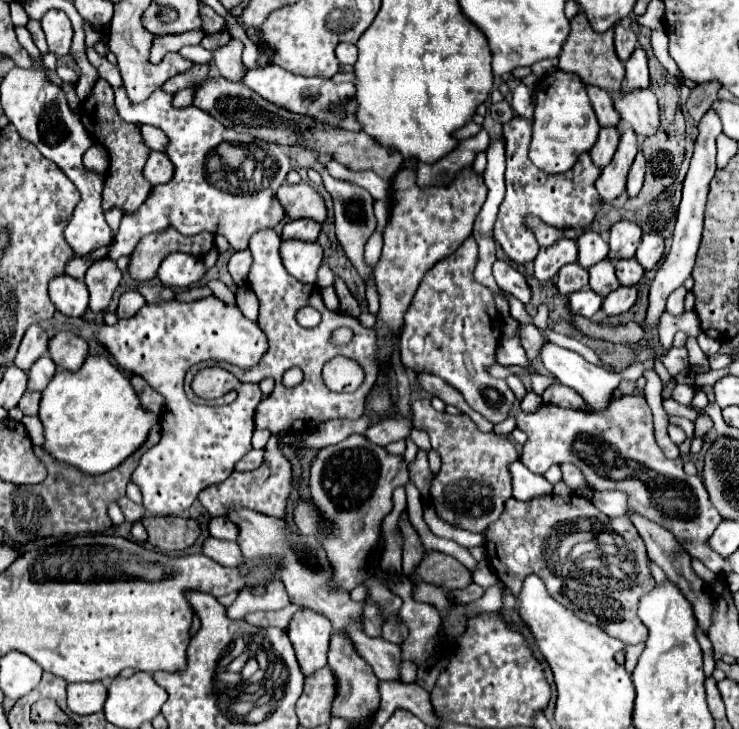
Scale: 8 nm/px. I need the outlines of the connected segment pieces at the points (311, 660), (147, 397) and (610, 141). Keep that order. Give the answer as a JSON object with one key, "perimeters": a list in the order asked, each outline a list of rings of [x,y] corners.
{"perimeters":[[[[302,608],[292,616],[292,624],[288,624],[286,632],[304,676],[326,666],[328,642],[332,636],[332,624],[326,616],[320,616],[320,612],[312,612],[310,608]]],[[[132,376],[130,382],[132,382],[134,390],[138,392],[142,404],[144,404],[148,410],[152,410],[152,412],[156,412],[156,414],[160,414],[160,412],[164,410],[164,406],[166,406],[164,398],[162,398],[162,396],[160,396],[160,394],[158,394],[158,392],[144,380],[144,378],[140,378],[140,376]]],[[[608,126],[608,128],[600,130],[600,136],[598,136],[596,144],[590,150],[590,156],[592,156],[596,166],[604,168],[612,160],[614,152],[616,152],[616,146],[620,142],[620,134],[622,132],[620,132],[618,126]]]]}

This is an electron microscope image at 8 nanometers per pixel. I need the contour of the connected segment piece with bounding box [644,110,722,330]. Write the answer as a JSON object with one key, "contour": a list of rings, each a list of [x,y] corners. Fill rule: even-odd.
{"contour":[[[708,110],[702,116],[698,128],[700,128],[700,136],[696,140],[696,150],[694,150],[694,156],[690,160],[690,170],[688,170],[686,180],[684,180],[682,202],[680,202],[680,210],[678,210],[678,218],[676,218],[672,246],[670,246],[670,252],[668,252],[664,264],[656,272],[656,278],[654,278],[652,286],[650,286],[650,310],[648,310],[648,316],[646,316],[646,322],[644,322],[644,330],[658,324],[658,318],[664,312],[666,298],[670,296],[670,292],[674,292],[678,286],[682,286],[682,282],[686,278],[690,278],[690,272],[694,268],[694,258],[696,258],[698,244],[700,244],[700,238],[702,238],[704,204],[706,204],[706,196],[708,196],[708,186],[710,186],[710,180],[714,178],[714,172],[716,172],[716,136],[722,132],[722,124],[720,124],[718,114],[714,110]],[[652,304],[658,306],[658,308],[652,308]]]}

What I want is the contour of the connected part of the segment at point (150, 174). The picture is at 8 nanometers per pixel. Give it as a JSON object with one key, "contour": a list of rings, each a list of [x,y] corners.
{"contour":[[[152,152],[146,162],[146,168],[144,168],[144,178],[152,186],[156,186],[156,184],[168,182],[172,176],[174,176],[174,168],[172,168],[172,162],[168,160],[168,156],[164,156],[162,152]]]}

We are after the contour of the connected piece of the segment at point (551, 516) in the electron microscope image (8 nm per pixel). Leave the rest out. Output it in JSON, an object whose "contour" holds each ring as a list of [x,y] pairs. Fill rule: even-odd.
{"contour":[[[538,496],[526,502],[518,502],[514,498],[506,500],[504,504],[504,512],[502,516],[486,530],[486,560],[488,564],[492,562],[494,572],[498,574],[498,578],[508,586],[508,590],[516,596],[522,588],[522,582],[528,574],[538,574],[550,596],[554,600],[558,600],[562,606],[574,610],[582,620],[602,626],[602,630],[606,630],[612,638],[622,640],[624,644],[640,644],[646,642],[648,638],[648,628],[642,624],[642,620],[638,618],[638,600],[640,596],[644,596],[644,592],[652,590],[656,586],[650,568],[648,568],[648,556],[646,556],[646,548],[644,548],[644,540],[640,538],[640,534],[636,532],[634,524],[628,520],[628,516],[620,516],[616,518],[616,534],[618,540],[622,540],[622,544],[616,542],[614,546],[614,560],[606,560],[606,556],[588,556],[586,560],[558,560],[560,554],[556,554],[556,544],[558,544],[558,536],[556,530],[560,526],[568,526],[570,520],[578,520],[578,496]]]}

